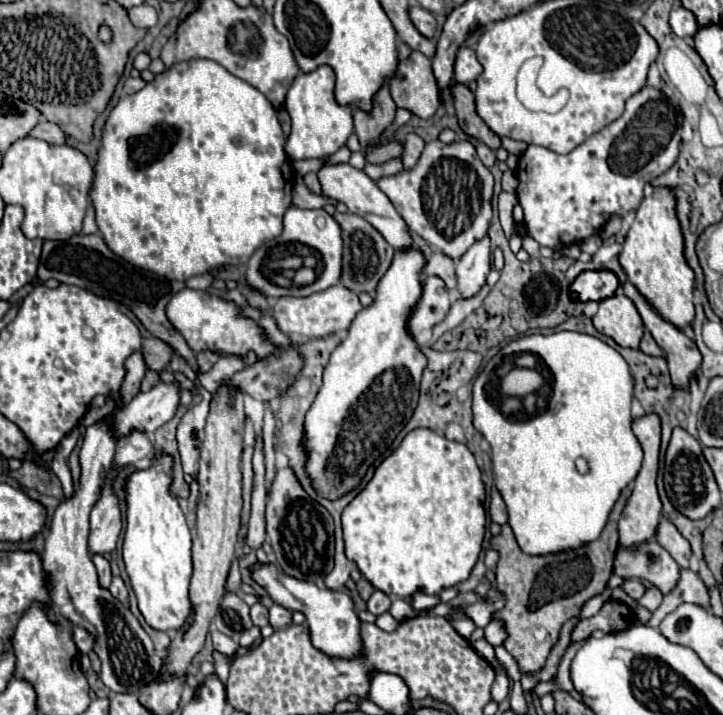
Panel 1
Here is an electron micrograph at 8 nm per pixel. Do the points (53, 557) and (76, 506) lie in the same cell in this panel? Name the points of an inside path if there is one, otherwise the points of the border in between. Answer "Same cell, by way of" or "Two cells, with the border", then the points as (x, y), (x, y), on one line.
Same cell, by way of (58, 514)

